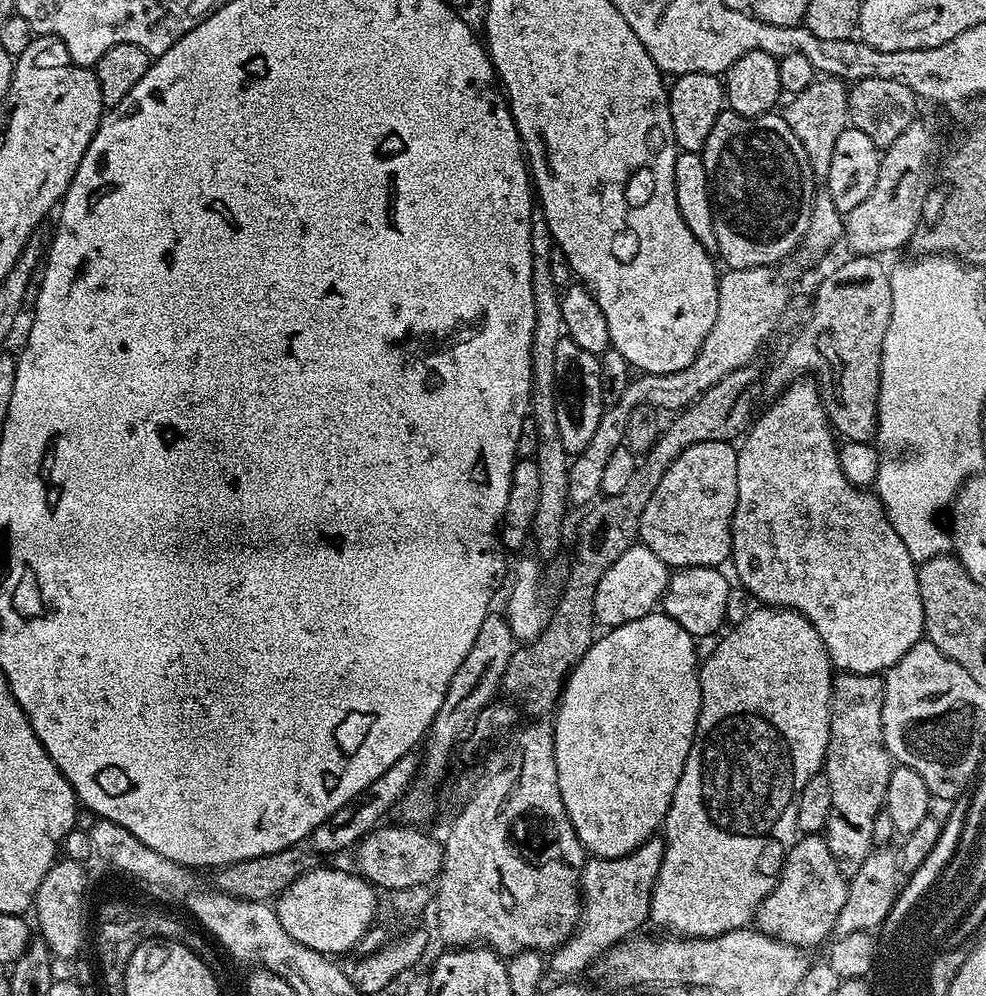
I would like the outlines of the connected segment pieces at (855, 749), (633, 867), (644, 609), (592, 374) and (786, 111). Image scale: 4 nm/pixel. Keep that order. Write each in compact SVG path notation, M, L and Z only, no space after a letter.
M840 672L832 682L832 713L830 714L830 738L828 752L824 756L823 771L830 782L832 806L835 815L841 816L848 824L829 823L826 839L834 858L838 860L838 870L851 874L862 866L869 852L873 851L875 815L884 807L884 795L888 779L894 767L894 761L884 747L883 702L885 681L879 675L863 676L853 672Z
M653 838L638 846L629 856L617 860L592 858L585 863L580 874L582 889L582 919L571 940L555 949L550 956L550 968L560 978L576 978L596 959L629 939L644 920L649 919L652 910L652 888L656 885L658 872L664 857L663 839Z
M637 542L633 544L598 582L598 594L594 594L594 614L597 625L611 630L626 622L634 622L643 616L651 616L657 611L664 599L664 591L668 589L670 569L668 565L654 554L654 550L645 548Z
M565 338L558 342L554 362L556 363L558 434L562 434L562 446L567 452L579 454L582 450L586 450L586 446L590 446L590 438L594 438L594 430L598 430L598 422L606 407L602 398L600 361L597 353L582 350L578 342Z
M817 78L806 90L795 93L791 97L792 100L788 105L785 103L782 108L782 115L786 126L790 126L790 130L794 130L794 138L798 138L802 142L802 146L806 150L806 158L810 158L810 166L813 173L817 177L827 177L830 170L830 158L834 158L834 142L838 142L838 137L842 135L842 130L850 127L848 119L848 88L845 81L835 78Z

